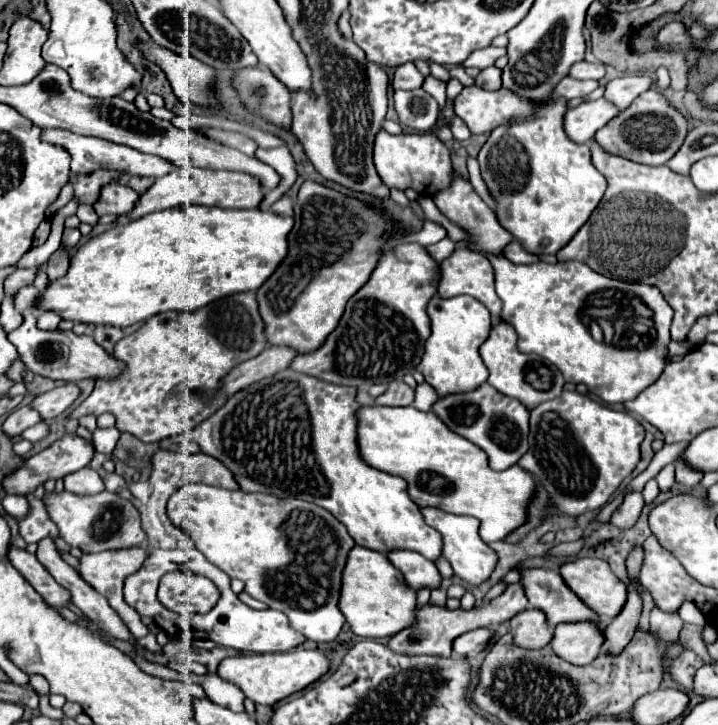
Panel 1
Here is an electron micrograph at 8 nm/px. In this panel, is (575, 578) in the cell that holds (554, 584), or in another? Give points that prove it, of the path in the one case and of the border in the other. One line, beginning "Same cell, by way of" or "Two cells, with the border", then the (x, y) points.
Two cells, with the border (559, 572), (562, 574), (566, 585), (580, 597), (581, 602), (584, 602), (585, 606), (593, 609), (600, 617), (603, 617), (605, 622)

